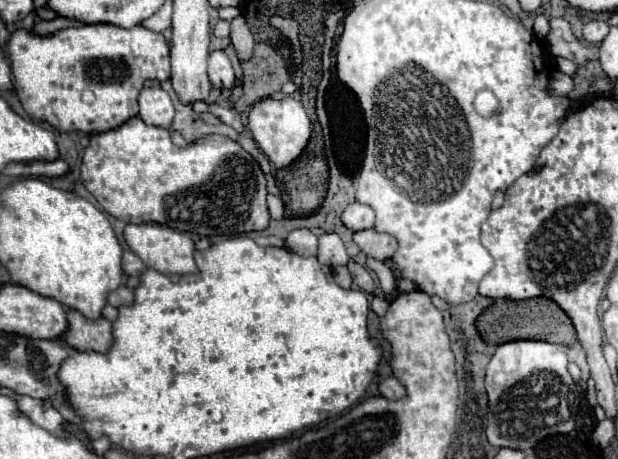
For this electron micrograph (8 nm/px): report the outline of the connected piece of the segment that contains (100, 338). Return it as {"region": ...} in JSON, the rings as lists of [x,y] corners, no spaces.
{"region":[[[71,310],[67,312],[67,324],[69,328],[59,336],[59,340],[75,350],[97,350],[107,352],[113,334],[111,334],[111,322],[105,318],[85,318],[81,312]]]}

